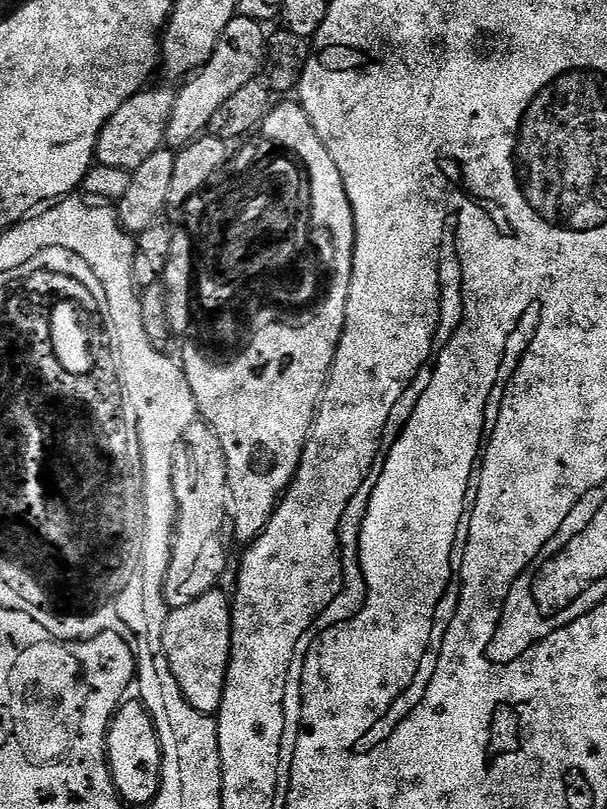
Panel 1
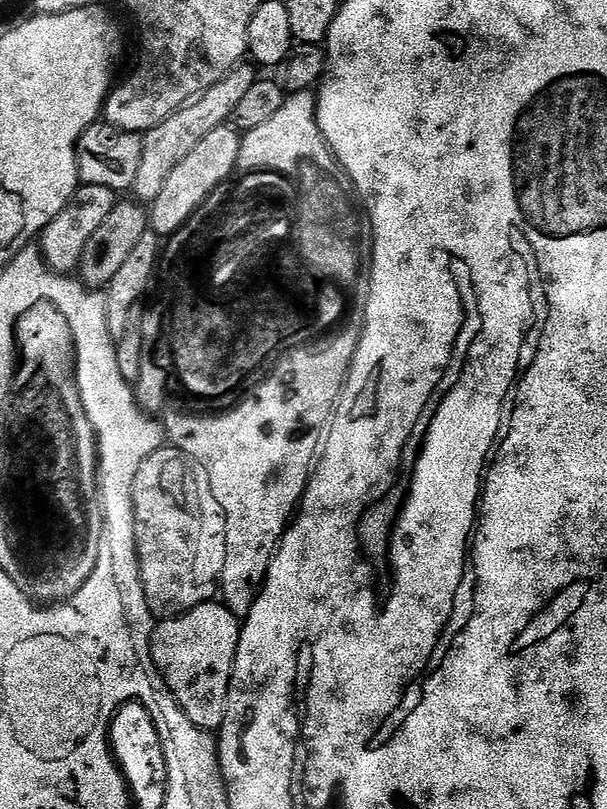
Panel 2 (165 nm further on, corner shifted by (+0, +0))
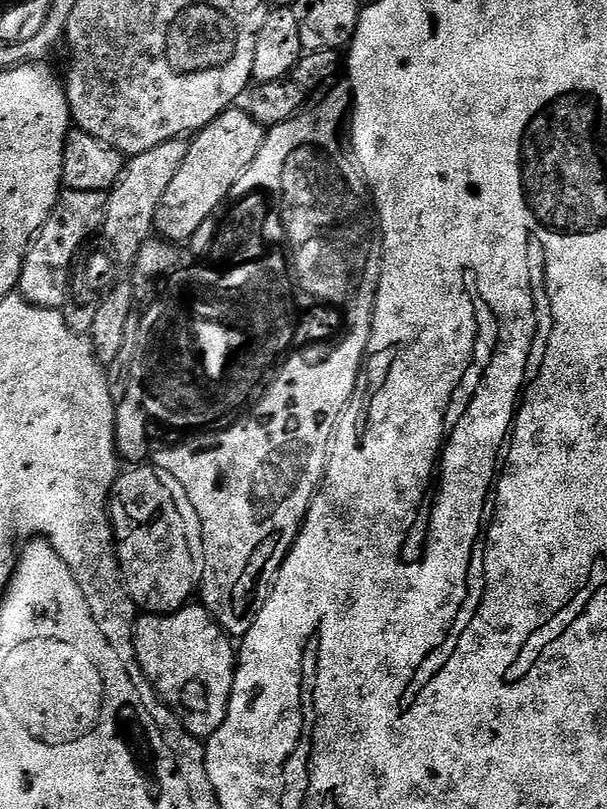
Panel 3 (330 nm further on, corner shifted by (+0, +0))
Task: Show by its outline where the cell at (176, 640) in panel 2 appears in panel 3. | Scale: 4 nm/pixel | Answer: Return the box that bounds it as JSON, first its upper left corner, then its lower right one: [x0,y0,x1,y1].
[135,606,238,738]

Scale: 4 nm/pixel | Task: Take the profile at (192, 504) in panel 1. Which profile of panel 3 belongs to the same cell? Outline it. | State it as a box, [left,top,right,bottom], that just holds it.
[110,462,207,614]

